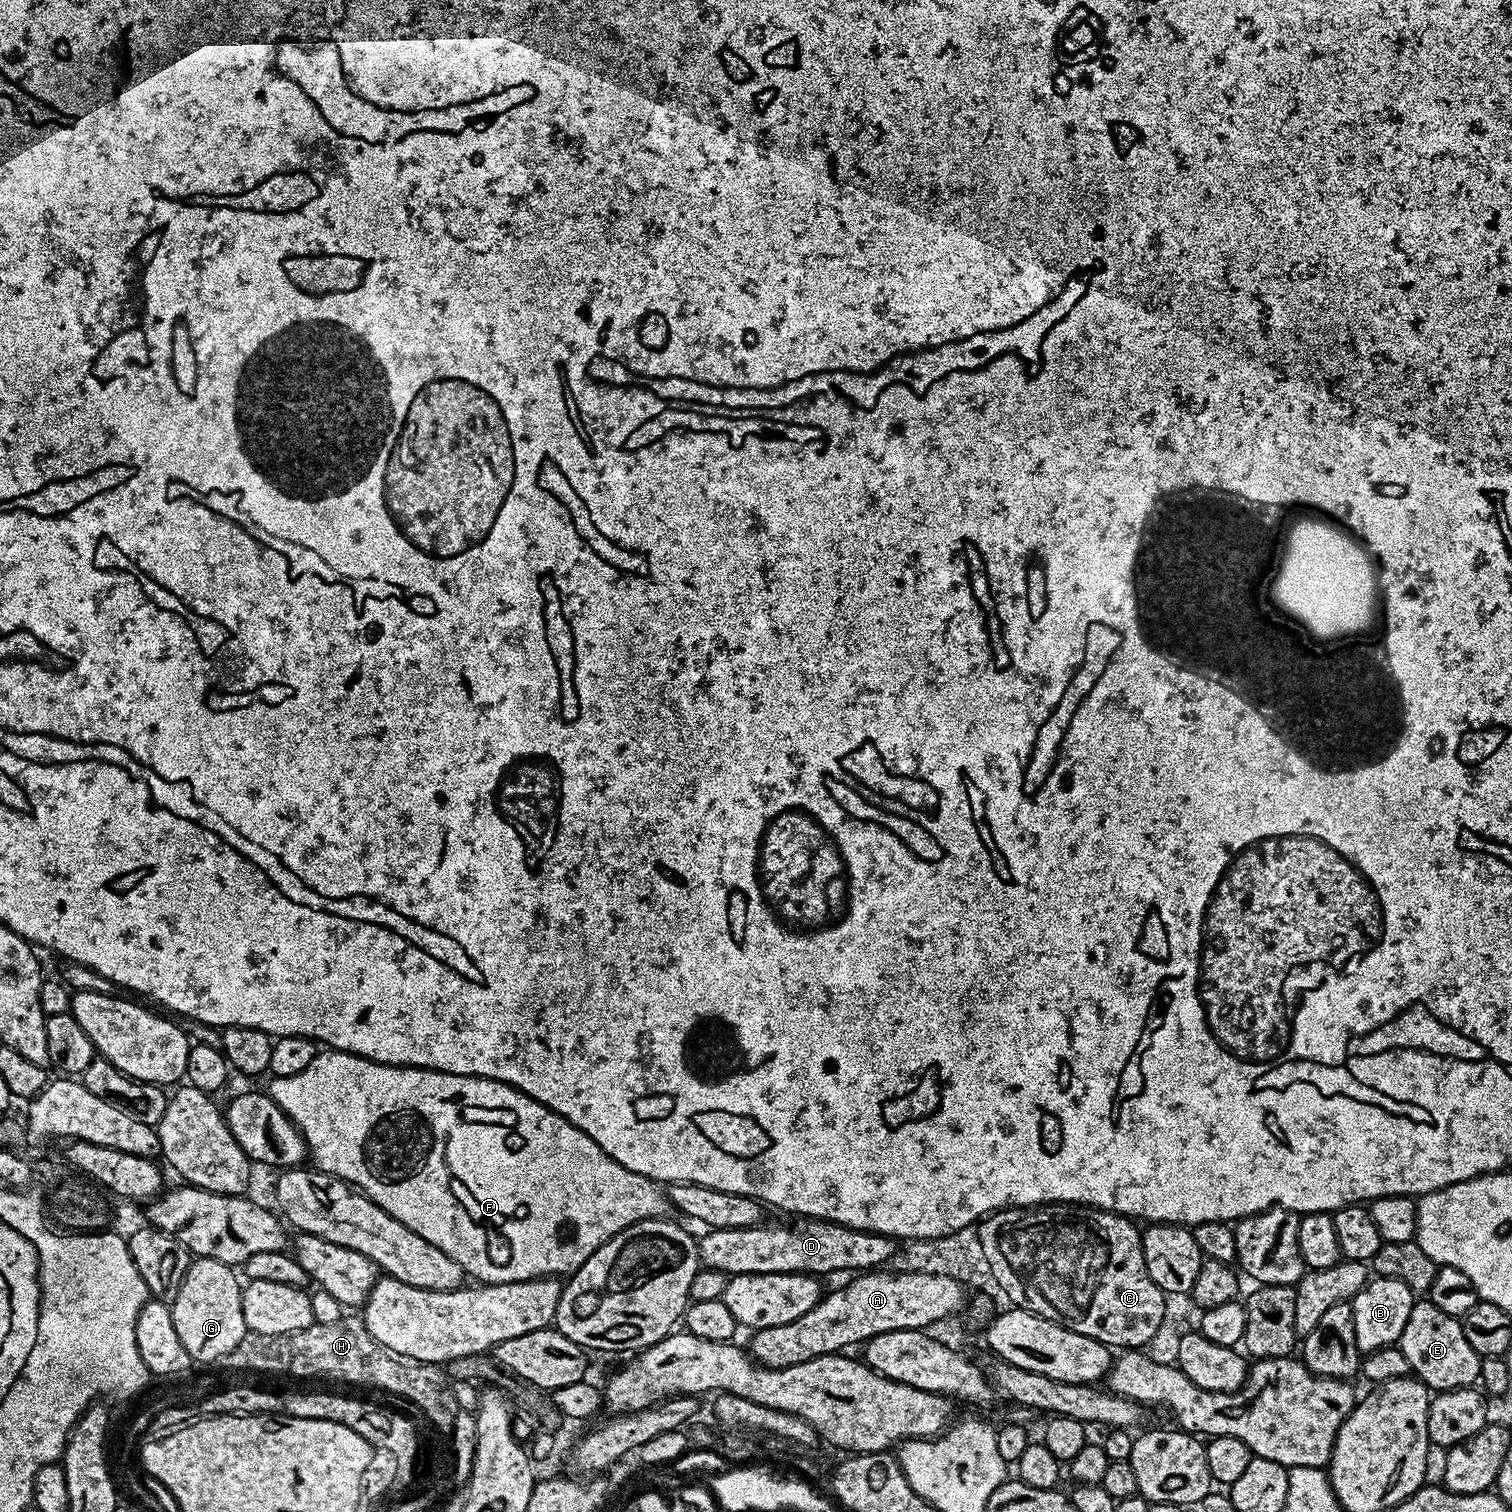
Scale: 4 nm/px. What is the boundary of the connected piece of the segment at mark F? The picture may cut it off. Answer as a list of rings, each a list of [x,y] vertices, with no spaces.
[[[320,1050],[317,1051],[314,1062],[310,1062],[310,1066],[306,1066],[306,1070],[301,1070],[300,1073],[290,1074],[289,1076],[272,1076],[269,1081],[268,1088],[266,1087],[267,1095],[271,1096],[273,1102],[292,1119],[293,1124],[295,1124],[297,1130],[300,1131],[301,1137],[306,1145],[307,1155],[310,1157],[310,1160],[316,1163],[313,1165],[315,1165],[319,1171],[326,1172],[329,1176],[336,1176],[338,1179],[345,1180],[346,1183],[355,1186],[359,1191],[363,1192],[365,1196],[370,1197],[379,1208],[386,1210],[386,1214],[398,1218],[398,1222],[410,1226],[410,1230],[414,1230],[414,1234],[422,1234],[422,1238],[426,1238],[426,1242],[434,1242],[434,1246],[438,1246],[438,1250],[442,1250],[442,1254],[450,1254],[450,1258],[454,1258],[454,1262],[458,1262],[458,1266],[462,1266],[462,1270],[471,1277],[471,1279],[473,1276],[473,1278],[476,1279],[473,1281],[479,1282],[481,1285],[513,1284],[514,1282],[522,1282],[523,1280],[567,1277],[569,1274],[577,1272],[586,1262],[586,1258],[590,1258],[590,1254],[594,1254],[594,1250],[598,1250],[603,1244],[610,1242],[610,1238],[614,1238],[614,1234],[618,1234],[622,1230],[626,1230],[630,1226],[634,1226],[643,1220],[654,1220],[663,1217],[665,1213],[667,1213],[664,1211],[669,1211],[670,1208],[665,1189],[661,1187],[657,1181],[646,1178],[642,1174],[634,1174],[634,1170],[626,1170],[626,1166],[614,1162],[614,1158],[610,1158],[606,1154],[606,1150],[602,1150],[602,1146],[598,1146],[598,1142],[594,1142],[594,1138],[590,1138],[582,1130],[578,1130],[578,1126],[566,1122],[566,1118],[562,1118],[562,1114],[550,1110],[544,1104],[539,1104],[534,1098],[530,1098],[526,1093],[517,1090],[517,1088],[512,1088],[508,1084],[503,1084],[497,1080],[487,1080],[481,1076],[446,1074],[445,1072],[435,1072],[429,1068],[405,1068],[399,1064],[379,1064],[373,1060],[367,1060],[365,1056],[356,1056],[352,1052]]]

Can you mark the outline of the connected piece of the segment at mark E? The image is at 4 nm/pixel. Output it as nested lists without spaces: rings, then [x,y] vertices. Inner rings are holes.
[[[1417,1299],[1406,1330],[1402,1330],[1398,1347],[1406,1354],[1415,1379],[1436,1392],[1449,1392],[1455,1388],[1470,1388],[1479,1381],[1481,1356],[1466,1342],[1463,1323],[1457,1317],[1446,1314],[1434,1306],[1431,1299]]]

